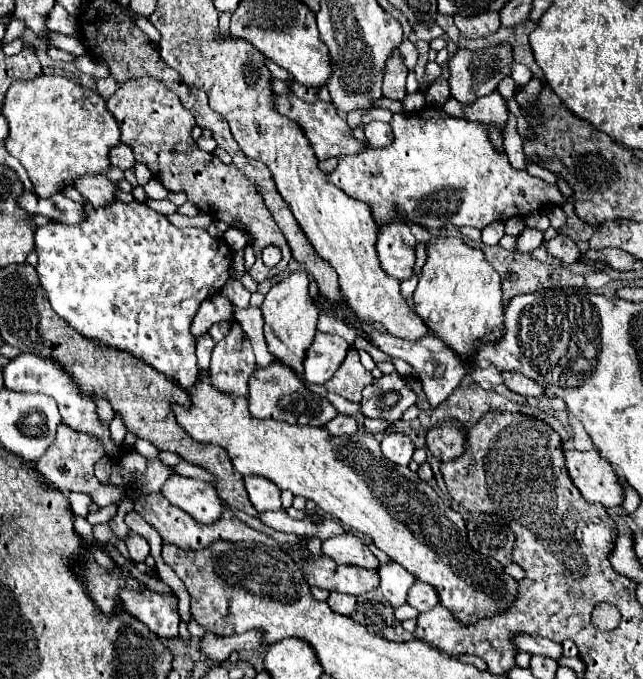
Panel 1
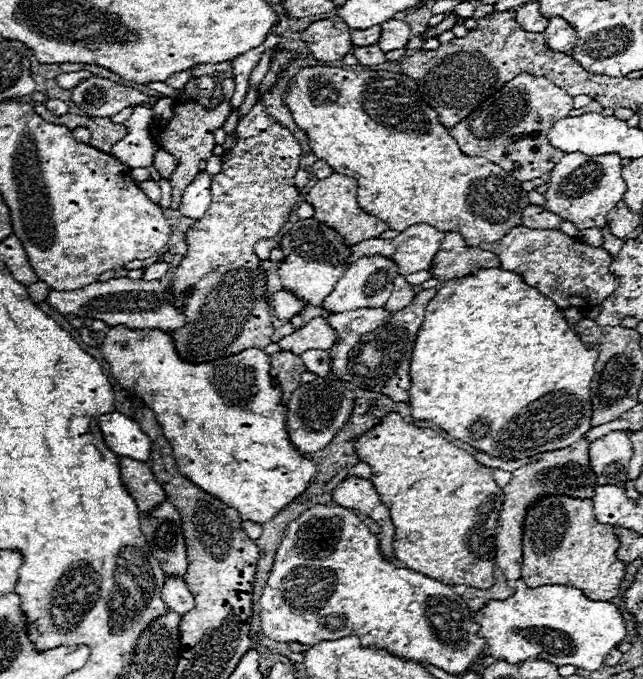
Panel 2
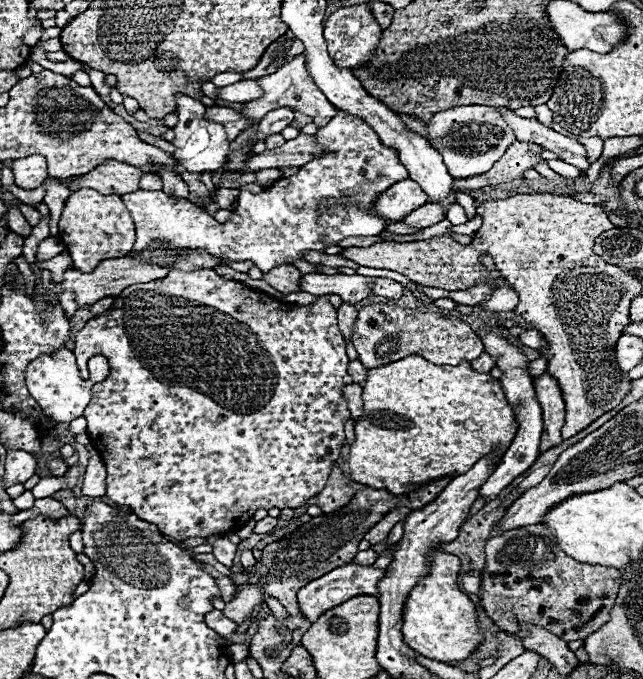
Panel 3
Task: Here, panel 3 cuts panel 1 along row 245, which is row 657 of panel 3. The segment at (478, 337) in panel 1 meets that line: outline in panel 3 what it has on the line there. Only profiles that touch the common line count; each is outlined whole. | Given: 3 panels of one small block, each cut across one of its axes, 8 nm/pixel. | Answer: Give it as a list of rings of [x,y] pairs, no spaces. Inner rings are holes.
[[[432,550],[428,558],[428,574],[418,580],[406,598],[402,612],[404,642],[418,654],[438,662],[462,662],[484,640],[478,628],[472,600],[458,588],[460,560],[448,552]]]

